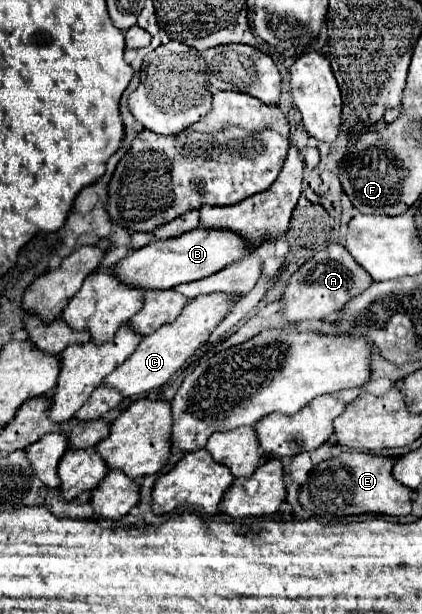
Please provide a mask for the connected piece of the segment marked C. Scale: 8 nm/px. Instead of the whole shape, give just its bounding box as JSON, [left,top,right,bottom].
[106,293,238,397]

